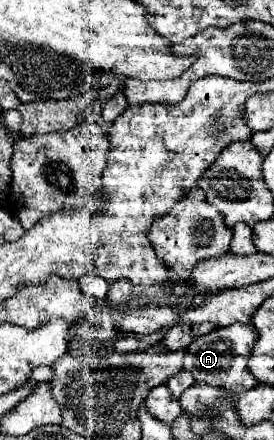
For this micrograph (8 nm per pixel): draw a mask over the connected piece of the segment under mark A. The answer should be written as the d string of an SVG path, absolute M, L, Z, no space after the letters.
M234 323L224 329L214 329L208 335L198 337L196 341L192 341L192 345L186 347L188 357L184 357L184 369L188 369L196 377L196 381L204 381L204 385L216 385L228 391L240 391L240 389L248 391L258 383L248 373L246 367L254 341L256 341L256 329L252 325Z

